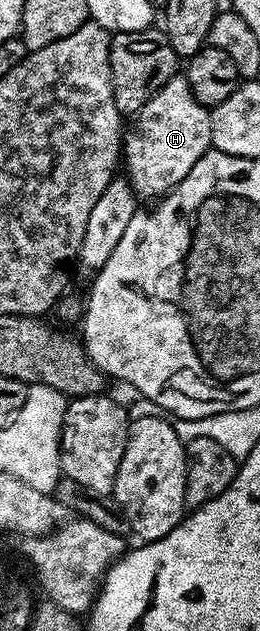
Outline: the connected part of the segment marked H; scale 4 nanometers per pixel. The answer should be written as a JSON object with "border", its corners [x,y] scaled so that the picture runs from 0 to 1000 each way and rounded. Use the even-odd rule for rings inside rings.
{"border":[[[677,120],[654,124],[581,154],[573,165],[558,165],[558,171],[535,176],[508,193],[519,195],[508,200],[500,195],[473,220],[465,250],[481,258],[481,269],[488,263],[481,281],[538,315],[565,314],[577,307],[604,306],[608,301],[650,304],[685,288],[712,285],[712,279],[742,266],[742,260],[758,260],[758,254],[773,254],[773,247],[815,236],[808,173],[750,157],[715,122]]]}

